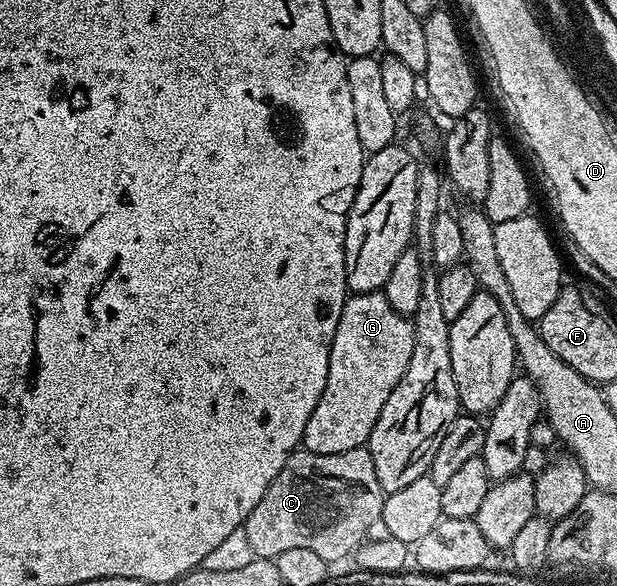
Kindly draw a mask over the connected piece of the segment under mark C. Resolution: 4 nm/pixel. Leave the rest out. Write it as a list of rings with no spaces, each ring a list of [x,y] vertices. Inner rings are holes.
[[[365,447],[353,451],[341,451],[337,455],[311,453],[305,448],[291,454],[291,458],[281,467],[277,479],[265,491],[261,503],[253,507],[248,515],[245,528],[249,535],[249,545],[256,557],[274,559],[281,551],[290,551],[292,547],[305,547],[317,551],[321,559],[335,563],[342,557],[356,552],[359,546],[368,540],[375,521],[383,516],[383,488],[377,479],[377,467],[373,467],[373,455]]]

